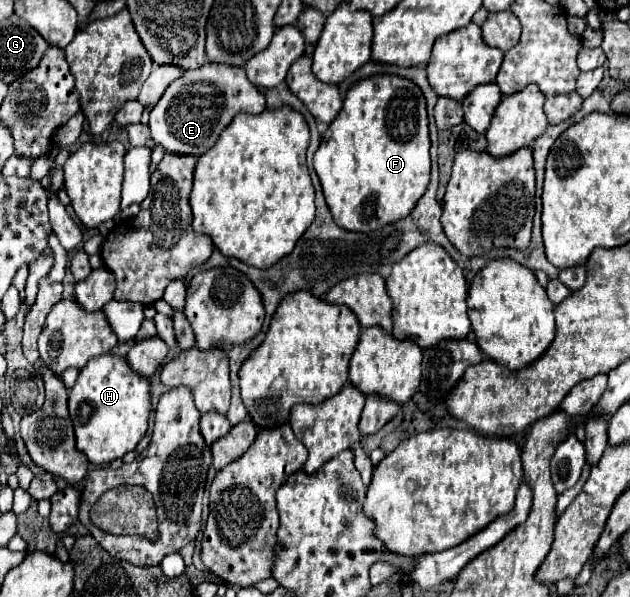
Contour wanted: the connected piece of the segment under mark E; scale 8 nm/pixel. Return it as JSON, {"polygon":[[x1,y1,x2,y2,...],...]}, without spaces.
{"polygon":[[205,63,197,69,185,71,175,79,151,111,149,129,155,143,163,145,171,155,193,155,201,157,209,151,225,127,237,113,259,115,267,109,265,95,255,89,247,79,243,67,231,67,223,63]]}

